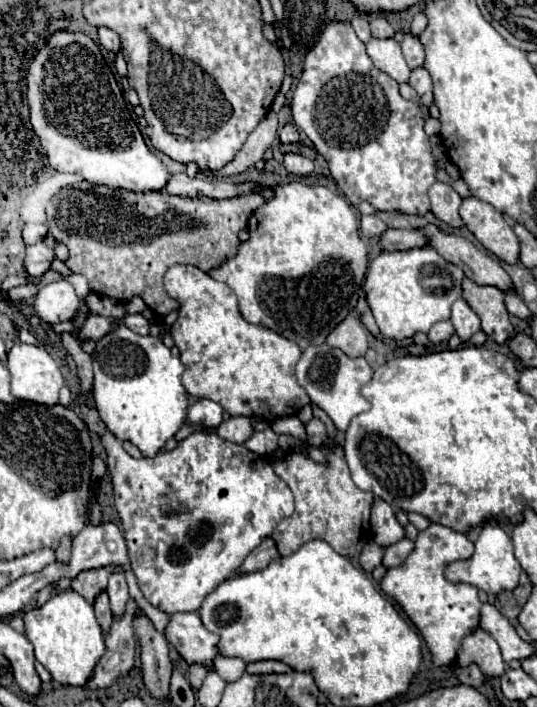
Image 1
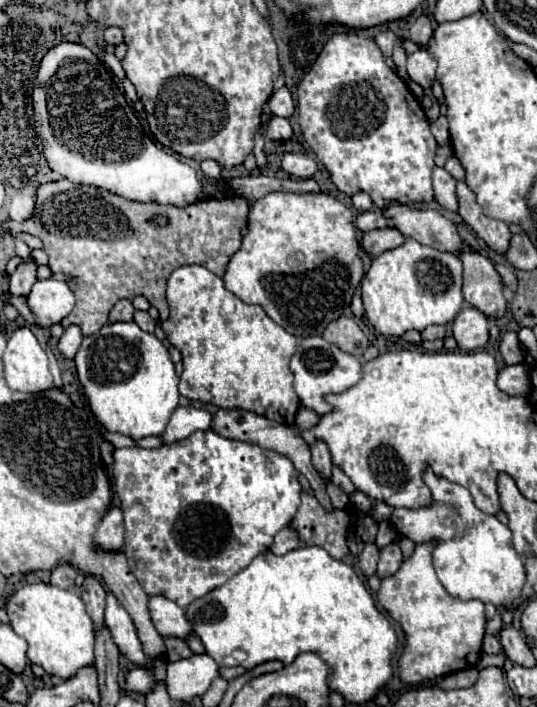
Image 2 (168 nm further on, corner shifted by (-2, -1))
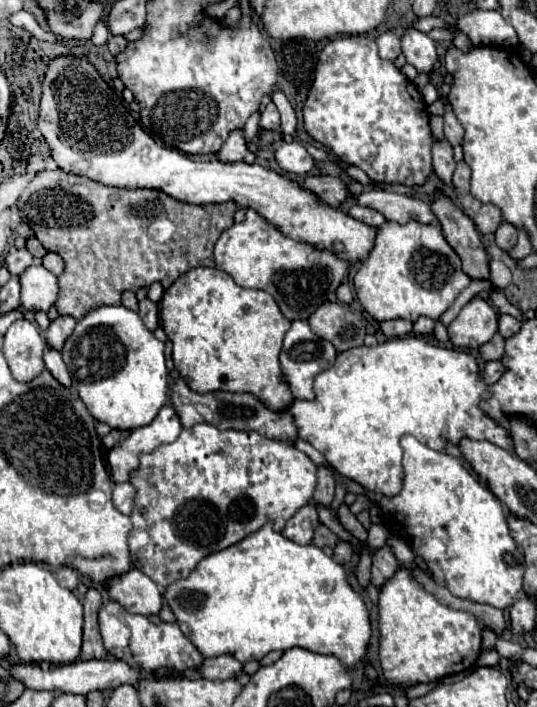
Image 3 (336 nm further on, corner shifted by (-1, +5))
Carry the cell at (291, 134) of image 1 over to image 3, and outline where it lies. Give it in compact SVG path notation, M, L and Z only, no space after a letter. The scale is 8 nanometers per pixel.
M269 102L261 114L261 128L263 130L279 130L279 112L273 102Z

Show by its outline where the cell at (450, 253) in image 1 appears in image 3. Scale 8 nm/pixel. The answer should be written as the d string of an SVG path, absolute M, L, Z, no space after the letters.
M369 190L361 196L357 196L357 202L361 206L381 212L391 222L407 224L409 220L417 220L421 224L439 226L439 220L433 214L431 206L427 202L407 196L407 194L397 194L397 192L389 192L389 190Z

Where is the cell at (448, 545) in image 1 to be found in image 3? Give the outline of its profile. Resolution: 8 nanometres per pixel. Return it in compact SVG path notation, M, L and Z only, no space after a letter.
M401 566L379 592L379 660L385 680L399 686L433 682L469 670L481 654L481 628L465 610L443 606L415 580L415 566Z

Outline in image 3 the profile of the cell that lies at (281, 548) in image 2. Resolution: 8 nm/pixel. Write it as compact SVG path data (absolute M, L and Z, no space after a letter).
M307 504L293 518L287 520L287 524L281 530L281 534L285 538L297 542L297 544L309 544L311 536L313 536L313 530L315 530L317 524L319 524L319 518L317 518L315 506Z

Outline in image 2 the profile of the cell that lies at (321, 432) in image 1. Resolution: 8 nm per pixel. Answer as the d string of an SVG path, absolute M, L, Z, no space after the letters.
M318 442L312 446L312 464L318 470L320 478L324 482L328 482L330 474L332 474L332 462L330 462L330 452L328 452L324 442Z

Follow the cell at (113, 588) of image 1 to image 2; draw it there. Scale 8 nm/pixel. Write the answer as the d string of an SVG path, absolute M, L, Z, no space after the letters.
M108 592L108 596L106 596L104 626L110 630L120 654L126 656L130 662L134 662L138 666L152 666L154 660L166 660L166 654L152 658L144 652L130 614L124 610L124 606L116 600L116 596L112 592Z

